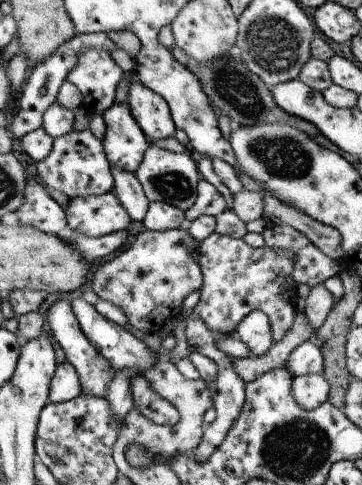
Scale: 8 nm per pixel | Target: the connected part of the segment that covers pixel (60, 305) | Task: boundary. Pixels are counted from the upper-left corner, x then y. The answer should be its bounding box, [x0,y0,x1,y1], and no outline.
[47,295,116,398]

